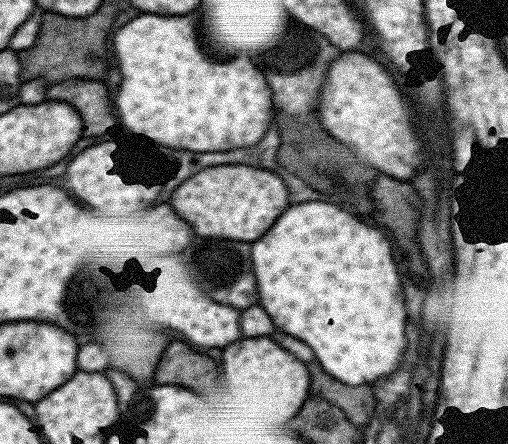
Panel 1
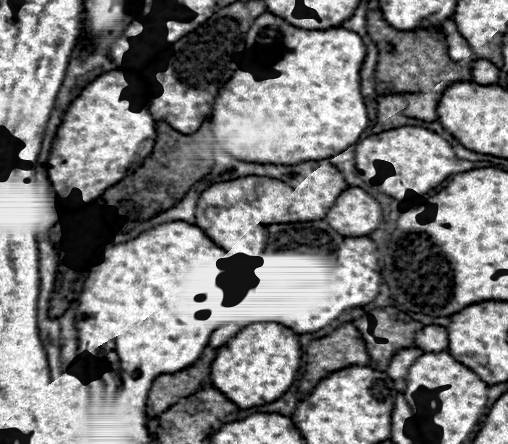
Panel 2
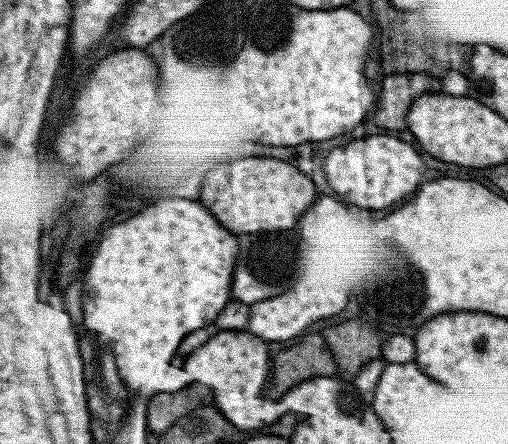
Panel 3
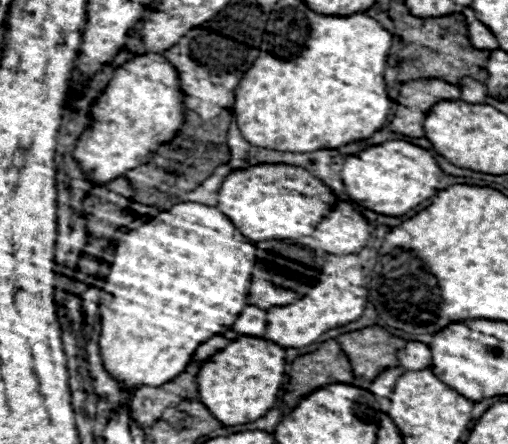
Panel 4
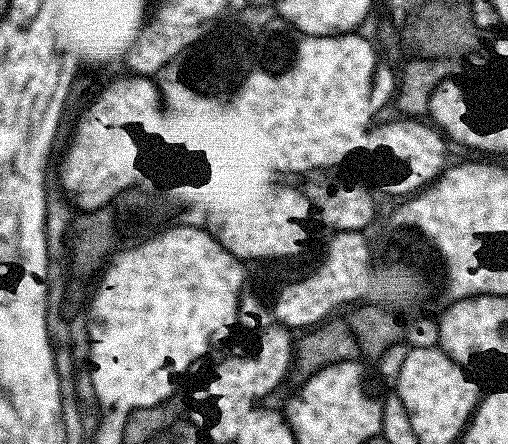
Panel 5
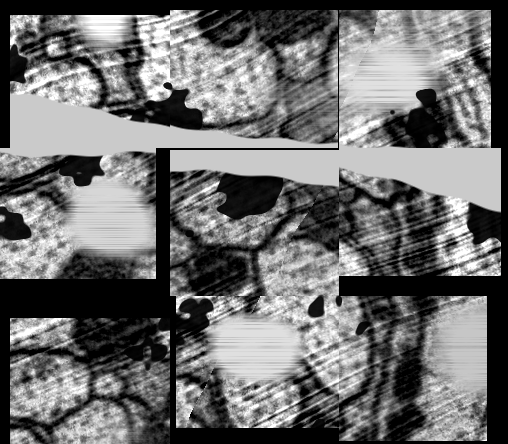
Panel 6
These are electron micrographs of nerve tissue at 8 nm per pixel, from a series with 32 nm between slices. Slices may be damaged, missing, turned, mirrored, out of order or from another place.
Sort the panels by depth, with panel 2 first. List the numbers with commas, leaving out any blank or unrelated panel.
2, 5, 3, 4, 1, 6

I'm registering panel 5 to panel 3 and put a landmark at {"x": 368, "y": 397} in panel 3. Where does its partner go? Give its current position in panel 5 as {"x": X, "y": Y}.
{"x": 392, "y": 382}

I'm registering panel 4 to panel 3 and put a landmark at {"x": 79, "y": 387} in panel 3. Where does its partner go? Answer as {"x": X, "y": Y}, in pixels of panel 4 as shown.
{"x": 63, "y": 381}

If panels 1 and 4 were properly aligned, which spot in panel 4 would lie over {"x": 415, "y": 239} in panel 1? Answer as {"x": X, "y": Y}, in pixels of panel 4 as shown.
{"x": 92, "y": 239}

